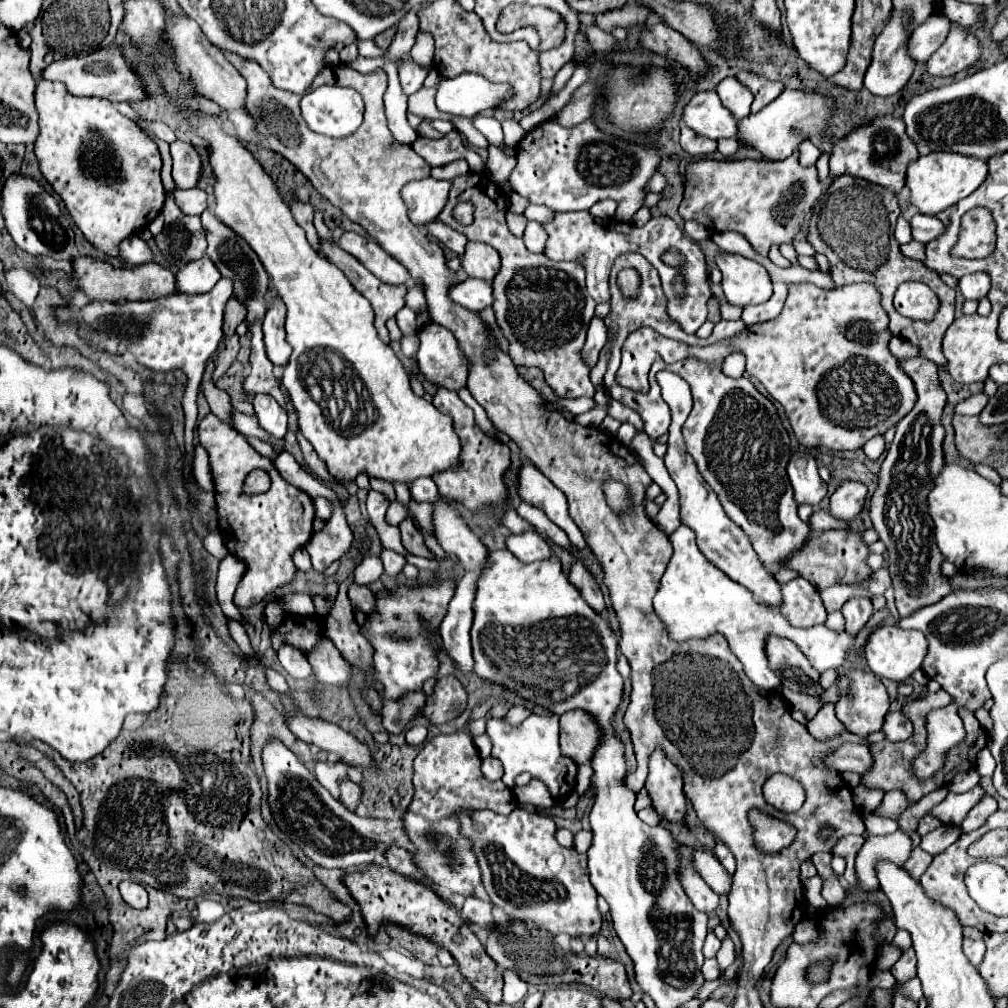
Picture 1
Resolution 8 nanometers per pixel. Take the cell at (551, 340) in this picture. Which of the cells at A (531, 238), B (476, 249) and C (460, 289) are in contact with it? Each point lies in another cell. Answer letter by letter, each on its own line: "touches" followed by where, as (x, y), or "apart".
A: touches (527, 248)
B: touches (494, 250)
C: touches (492, 293)

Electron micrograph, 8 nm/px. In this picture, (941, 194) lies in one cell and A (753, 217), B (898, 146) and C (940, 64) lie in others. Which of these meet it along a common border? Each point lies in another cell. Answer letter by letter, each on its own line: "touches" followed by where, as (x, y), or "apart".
A: apart
B: touches (907, 168)
C: apart

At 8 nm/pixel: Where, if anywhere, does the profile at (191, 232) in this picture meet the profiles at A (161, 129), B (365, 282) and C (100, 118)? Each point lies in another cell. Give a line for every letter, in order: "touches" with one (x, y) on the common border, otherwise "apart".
A: apart
B: apart
C: touches (164, 203)

